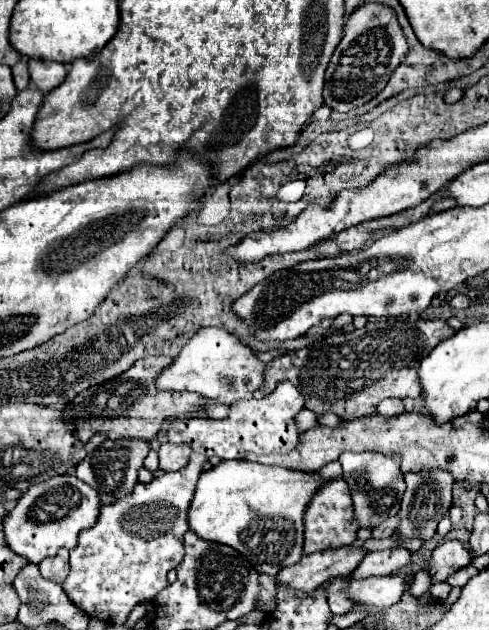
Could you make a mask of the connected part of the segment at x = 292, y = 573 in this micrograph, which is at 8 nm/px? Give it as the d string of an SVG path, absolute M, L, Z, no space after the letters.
M330 548L326 552L304 556L296 566L286 566L276 580L286 584L292 592L312 592L336 576L350 576L364 556L364 548Z

